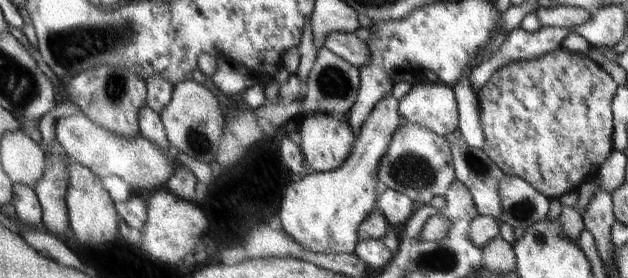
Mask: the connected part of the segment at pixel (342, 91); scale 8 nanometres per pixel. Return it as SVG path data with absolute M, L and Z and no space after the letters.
M322 47L317 50L317 58L306 80L307 94L300 99L303 116L324 113L345 118L356 102L359 91L359 68L348 64L343 58L336 56L331 50Z

